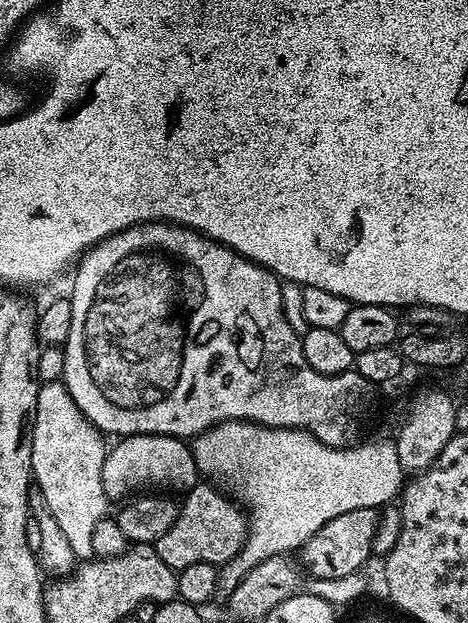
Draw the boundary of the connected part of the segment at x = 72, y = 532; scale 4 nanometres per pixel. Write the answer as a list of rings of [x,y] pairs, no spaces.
[[[62,380],[40,383],[31,435],[33,484],[45,496],[45,503],[61,526],[62,533],[69,538],[76,557],[83,562],[95,556],[91,541],[93,526],[105,519],[102,474],[99,470],[91,472],[91,464],[99,466],[104,460],[103,440],[104,433],[93,427],[85,414],[81,414]]]

